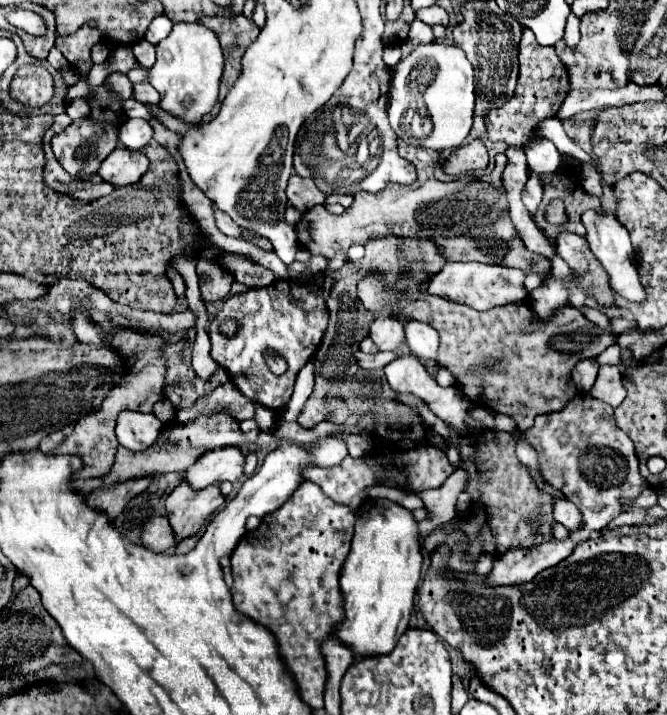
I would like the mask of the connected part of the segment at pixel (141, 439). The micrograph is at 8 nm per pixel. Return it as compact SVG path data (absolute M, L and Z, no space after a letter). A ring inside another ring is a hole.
M120 412L116 424L118 442L128 450L150 448L162 430L162 422L154 414Z

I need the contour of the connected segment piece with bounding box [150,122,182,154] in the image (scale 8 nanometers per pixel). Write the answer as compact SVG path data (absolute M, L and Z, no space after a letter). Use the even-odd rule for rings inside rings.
M150 122L152 128L154 128L154 140L168 150L168 154L176 154L176 144L182 140L182 134L176 134L172 130L168 130L164 124L160 122Z

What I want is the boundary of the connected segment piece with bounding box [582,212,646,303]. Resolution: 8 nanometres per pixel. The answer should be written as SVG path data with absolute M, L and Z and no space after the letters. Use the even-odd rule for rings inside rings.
M596 212L582 214L582 224L586 226L586 240L588 240L588 246L590 246L592 254L596 256L596 260L608 272L612 290L618 292L628 302L644 302L646 300L646 292L644 292L644 286L640 284L640 276L636 272L636 262L634 262L634 254L632 254L634 250L632 250L630 236L628 236L626 228L616 218L612 218L612 216L600 216Z

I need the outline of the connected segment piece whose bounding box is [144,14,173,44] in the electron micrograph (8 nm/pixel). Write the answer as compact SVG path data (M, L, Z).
M162 14L154 18L154 22L150 23L150 30L146 32L146 40L152 42L152 44L158 44L162 38L166 38L172 30L173 23L169 18Z

